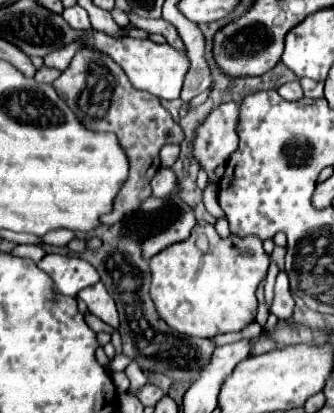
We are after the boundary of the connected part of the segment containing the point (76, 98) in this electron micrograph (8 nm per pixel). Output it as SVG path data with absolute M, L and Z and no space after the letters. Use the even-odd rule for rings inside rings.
M94 48L78 50L72 58L70 66L62 72L62 76L52 84L56 88L56 94L70 106L78 122L92 130L92 132L112 132L116 134L120 146L124 148L130 172L126 182L120 186L120 192L114 198L112 212L100 216L100 222L106 226L112 226L120 222L124 216L138 210L140 202L148 198L150 192L150 180L160 170L160 158L158 152L164 144L182 142L184 134L182 128L172 120L170 112L160 104L160 100L148 92L136 90L130 80L124 76L124 70L104 52L98 52Z

